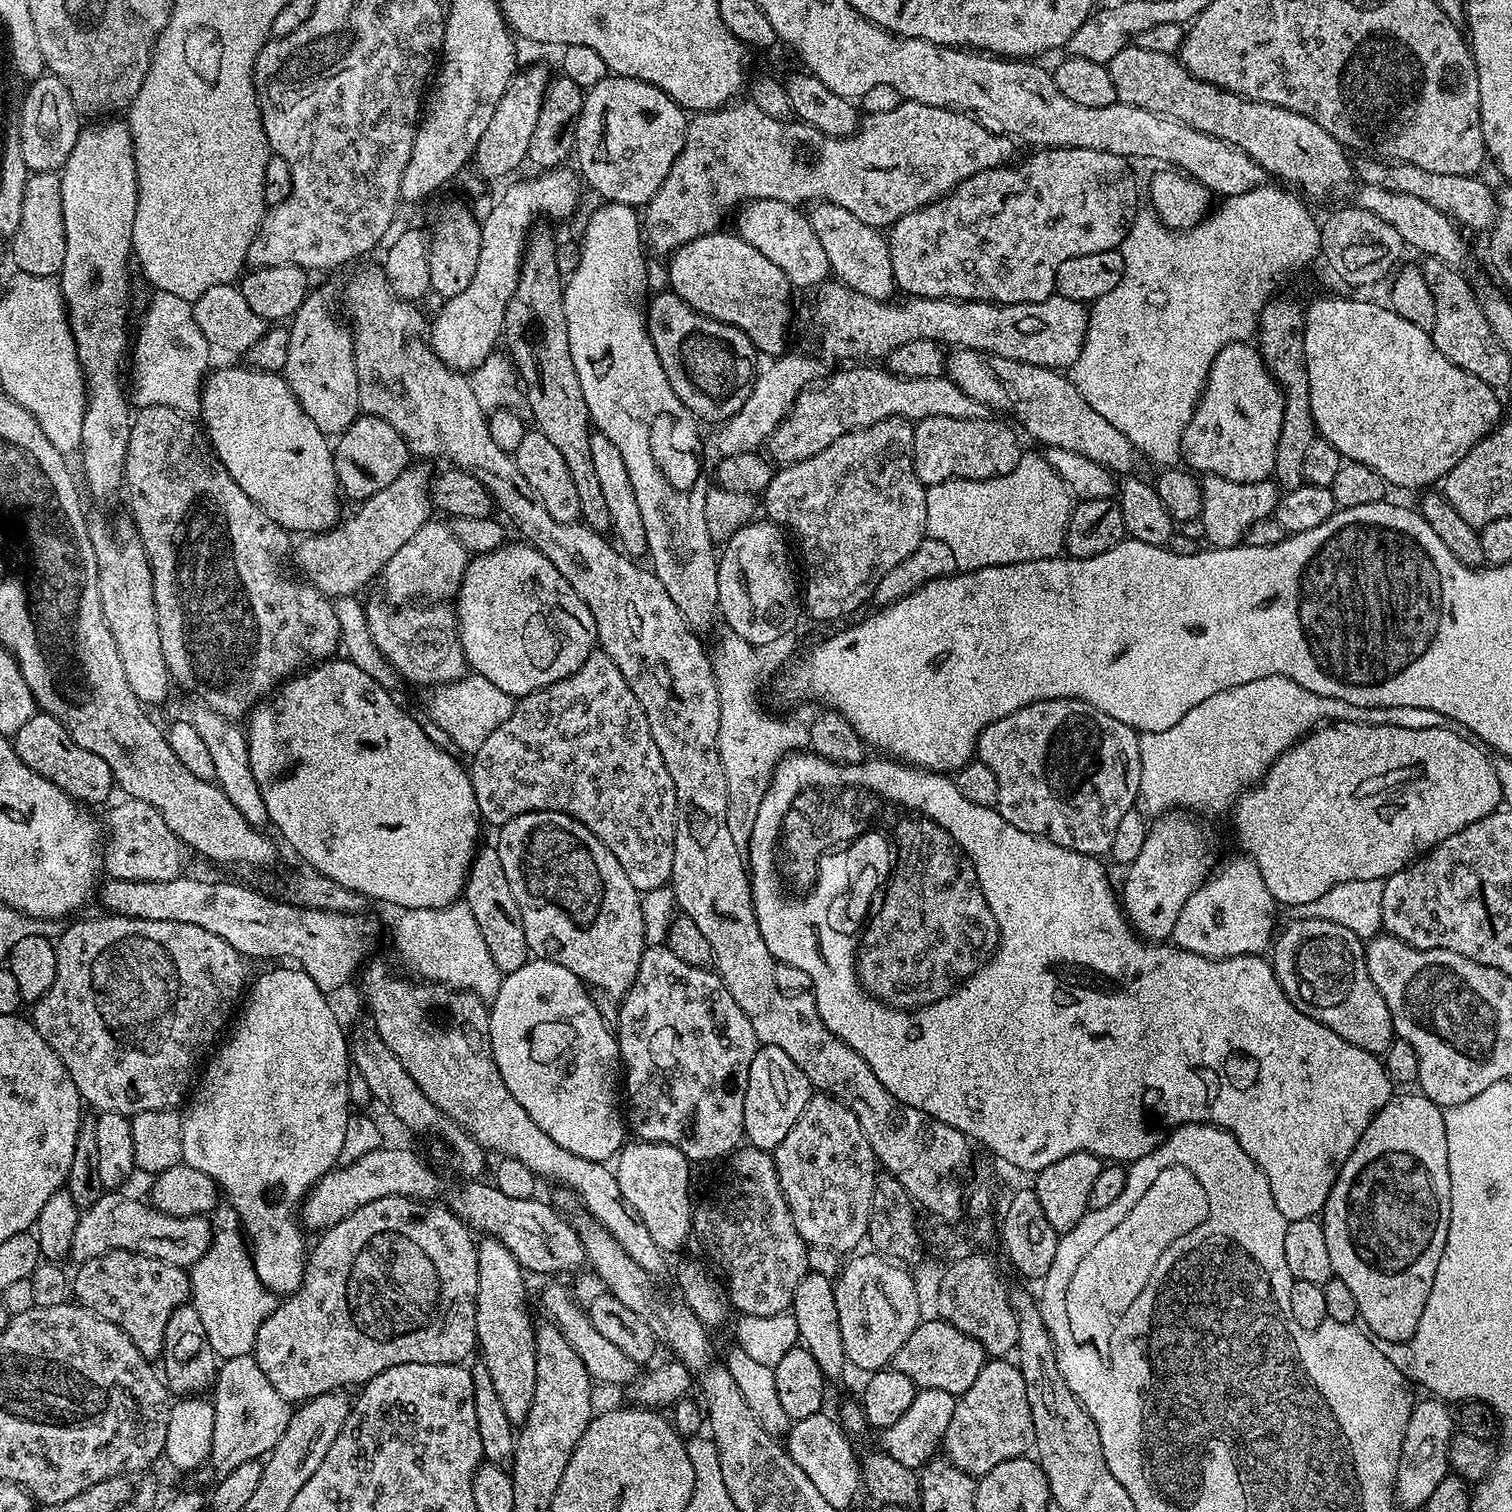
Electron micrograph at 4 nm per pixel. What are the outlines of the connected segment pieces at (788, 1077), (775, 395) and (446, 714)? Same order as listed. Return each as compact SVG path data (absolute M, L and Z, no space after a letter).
M773 1044L757 1047L754 1062L750 1062L750 1078L746 1082L744 1103L744 1135L754 1148L774 1150L790 1133L802 1110L811 1099L814 1089L806 1074L794 1066L794 1061Z
M791 350L775 357L765 368L763 365L752 382L750 398L742 402L742 410L738 410L717 427L720 428L716 432L717 453L720 456L733 456L757 451L774 434L801 392L817 383L816 375L819 372L820 364L814 357L803 356L802 353Z
M466 674L461 680L453 680L450 684L441 684L432 696L432 712L430 718L442 726L450 734L455 747L467 754L474 754L510 718L516 700L506 690L498 690L494 682L486 682L486 678L475 674Z

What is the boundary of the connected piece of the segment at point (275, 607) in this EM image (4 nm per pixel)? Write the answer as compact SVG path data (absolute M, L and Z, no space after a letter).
M146 406L145 408L139 409L139 411L132 416L132 429L130 430L130 438L128 439L128 445L126 446L123 487L126 489L126 492L128 488L128 508L132 511L132 517L130 517L131 523L135 527L137 536L140 537L140 541L146 550L148 561L150 562L150 570L152 571L152 589L154 590L154 606L156 607L156 617L158 618L158 638L162 638L162 654L166 658L169 677L171 677L175 683L177 680L177 682L184 688L196 688L197 694L200 695L199 703L203 705L203 707L214 710L218 714L222 714L228 720L239 721L241 718L247 717L249 713L251 713L252 709L255 708L257 704L261 703L269 693L279 688L285 680L297 675L297 673L299 673L305 666L337 655L338 649L341 647L341 642L340 627L338 626L338 614L336 613L335 603L333 603L329 597L323 596L321 592L319 592L313 584L309 584L307 580L297 578L295 575L292 575L293 577L287 576L287 574L284 573L284 559L286 559L287 556L289 559L290 556L290 544L288 548L290 534L285 530L285 528L278 526L278 522L274 522L274 518L270 518L270 514L266 514L266 510L262 510L262 506L258 506L258 502L254 502L250 498L250 494L246 494L246 490L242 490L242 486L238 486L238 482L234 482L234 478L230 478L230 470L226 470L226 466L222 466L222 462L216 456L216 452L212 448L203 427L201 427L195 419L178 414L174 410L170 410L170 406Z

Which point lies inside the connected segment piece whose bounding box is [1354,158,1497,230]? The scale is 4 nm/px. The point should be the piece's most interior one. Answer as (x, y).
(1468, 200)

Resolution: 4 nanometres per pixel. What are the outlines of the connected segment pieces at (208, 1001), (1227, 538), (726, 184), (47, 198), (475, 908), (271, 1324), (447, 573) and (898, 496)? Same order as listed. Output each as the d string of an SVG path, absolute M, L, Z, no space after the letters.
M103 915L96 916L93 920L80 920L77 924L69 923L59 939L55 941L56 977L50 990L46 990L41 1000L31 1005L32 1025L36 1027L38 1034L42 1034L50 1050L54 1050L58 1058L62 1058L62 1066L66 1066L70 1078L74 1078L74 1086L78 1086L81 1101L85 1105L93 1104L97 1113L113 1112L131 1118L146 1110L179 1109L185 1103L189 1093L193 1091L194 1081L202 1068L202 1061L217 1043L216 1035L223 1030L232 1007L236 1003L237 1005L241 1003L240 991L243 988L245 991L246 988L246 980L244 984L245 957L241 956L238 950L234 950L230 942L222 942L218 934L210 934L210 930L202 930L202 926L190 926L190 922L154 922L129 916Z
M1205 475L1200 480L1202 490L1202 526L1204 540L1214 548L1235 548L1241 543L1246 530L1254 522L1267 520L1275 513L1282 495L1281 489L1271 479L1258 482L1234 482L1230 478Z
M904 100L894 110L888 111L886 114L865 115L859 121L856 131L851 136L843 138L831 136L814 126L800 122L789 123L787 132L784 129L786 127L785 121L770 118L770 114L762 114L762 110L758 110L758 106L754 106L751 102L740 103L732 102L725 107L715 108L709 112L697 112L689 119L688 128L684 132L684 145L680 151L680 157L670 166L670 172L666 174L662 186L658 186L654 196L642 208L642 236L651 251L653 248L656 252L671 254L694 238L709 236L711 232L717 231L723 225L720 223L727 218L731 208L733 210L739 209L741 205L750 200L777 200L797 206L811 206L817 202L827 202L834 206L842 206L842 210L850 210L850 214L854 214L854 218L866 222L871 228L884 230L891 226L899 216L910 214L934 200L940 200L943 196L947 196L966 178L970 178L982 170L999 168L1009 163L1015 157L1012 155L1015 154L1017 148L1017 145L1009 137L995 136L990 130L983 128L977 120L963 112L951 112L949 108L939 108L938 106L926 106L917 100Z
M33 172L26 182L26 191L22 194L22 222L10 238L12 244L12 264L16 272L25 272L31 276L59 277L62 262L66 262L66 228L62 222L62 182L55 172Z
M495 846L481 847L472 857L472 866L468 870L462 900L470 906L470 914L474 914L478 930L482 930L482 938L486 938L490 958L494 958L494 966L498 966L501 974L518 970L523 964L528 963L530 953L526 942L526 930L522 930L522 914L518 910L518 902L514 902L514 890L510 890L506 870L502 870L502 858L498 858Z
M391 1196L371 1200L366 1206L354 1210L342 1222L319 1233L320 1241L311 1245L304 1264L304 1277L300 1288L291 1293L285 1302L277 1303L275 1310L258 1326L254 1359L256 1364L270 1378L270 1386L282 1394L289 1402L313 1400L327 1392L347 1389L347 1384L363 1386L378 1374L390 1370L390 1366L402 1366L410 1362L419 1364L459 1364L467 1361L467 1356L477 1351L476 1342L476 1295L478 1294L478 1254L477 1241L472 1240L473 1233L468 1225L462 1223L456 1215L439 1202L411 1200L405 1196Z
M440 518L428 519L422 530L416 531L403 544L402 550L398 550L398 554L386 562L382 573L384 592L396 604L404 604L407 600L451 601L460 591L470 554L453 534L451 527L443 519L436 519Z
M891 416L882 422L874 422L865 428L857 428L854 432L842 434L842 438L830 442L830 446L826 446L826 450L805 460L797 460L794 464L785 464L779 470L773 471L772 480L762 494L762 512L764 508L763 515L772 523L780 525L781 529L788 530L788 527L792 527L793 534L800 539L800 556L804 559L804 572L808 575L808 585L805 588L803 585L802 588L802 608L806 616L808 612L810 619L840 620L843 616L858 611L867 600L871 601L875 597L878 582L882 582L882 578L886 578L886 574L890 574L890 570L894 570L894 566L898 566L898 562L910 558L910 554L914 554L914 550L918 550L920 543L928 536L926 486L918 478L912 461L913 427L913 421L901 416Z

